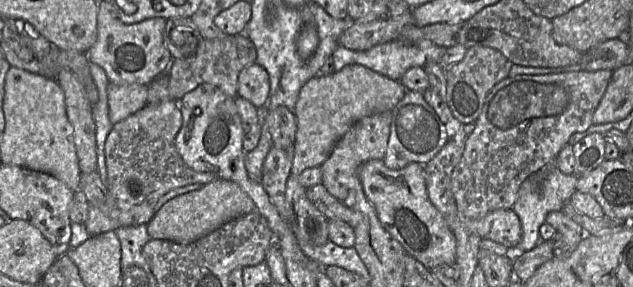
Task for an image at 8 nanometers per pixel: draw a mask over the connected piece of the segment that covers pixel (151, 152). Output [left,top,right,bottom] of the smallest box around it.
[84,100,219,236]

